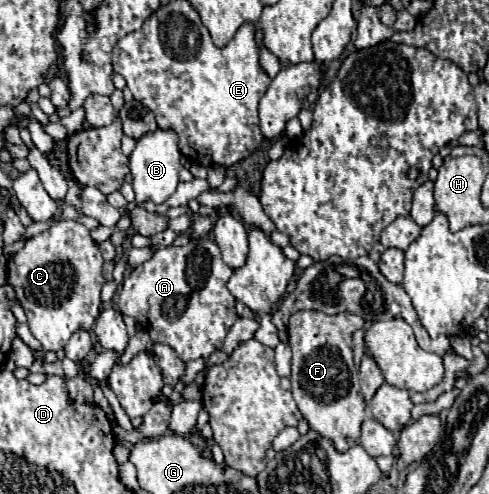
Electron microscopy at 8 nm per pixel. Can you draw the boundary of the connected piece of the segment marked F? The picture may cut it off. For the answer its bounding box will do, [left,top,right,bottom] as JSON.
[288,310,368,452]

